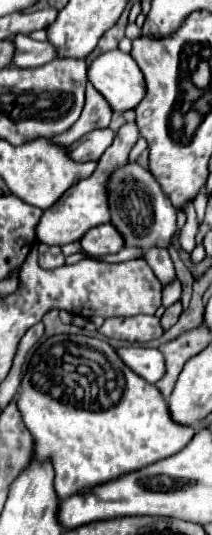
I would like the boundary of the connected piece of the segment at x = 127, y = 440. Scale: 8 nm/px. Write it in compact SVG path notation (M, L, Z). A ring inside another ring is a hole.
M52 335L42 341L22 375L16 405L22 423L34 439L34 459L50 461L54 467L54 489L60 499L166 459L178 453L196 433L194 427L180 427L172 421L160 391L136 377L116 355L112 345L86 335Z

